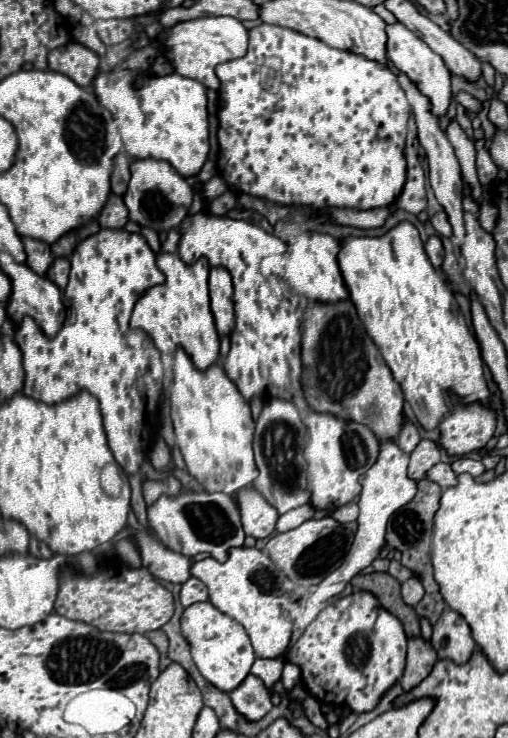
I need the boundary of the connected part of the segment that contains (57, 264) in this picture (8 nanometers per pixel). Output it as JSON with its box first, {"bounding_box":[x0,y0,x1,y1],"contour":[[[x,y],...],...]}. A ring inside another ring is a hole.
{"bounding_box":[45,258,69,290],"contour":[[[55,258],[45,276],[49,280],[53,280],[53,284],[57,284],[61,290],[65,290],[65,284],[69,280],[69,260],[67,258]]]}

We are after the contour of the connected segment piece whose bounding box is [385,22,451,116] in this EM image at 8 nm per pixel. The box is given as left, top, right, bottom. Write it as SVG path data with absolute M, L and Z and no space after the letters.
M401 22L387 24L385 32L387 32L387 44L385 44L387 46L387 58L391 60L391 64L399 72L405 72L417 84L419 92L431 100L433 114L443 116L447 112L449 100L451 100L451 72L445 66L443 58L439 54L435 54L415 32L411 32Z

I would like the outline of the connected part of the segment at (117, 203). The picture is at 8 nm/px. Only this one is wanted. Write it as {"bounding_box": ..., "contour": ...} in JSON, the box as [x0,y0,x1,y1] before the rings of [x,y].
{"bounding_box":[97,194,129,228],"contour":[[[111,194],[109,200],[105,202],[101,214],[97,216],[101,228],[123,228],[129,220],[129,214],[127,214],[127,208],[121,200],[121,196],[117,194]]]}

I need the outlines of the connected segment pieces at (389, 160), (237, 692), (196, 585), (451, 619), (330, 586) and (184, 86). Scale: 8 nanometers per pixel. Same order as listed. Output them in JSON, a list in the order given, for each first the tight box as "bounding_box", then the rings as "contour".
[{"bounding_box":[217,24,411,210],"contour":[[[259,24],[249,30],[249,48],[243,58],[235,58],[229,62],[223,62],[217,66],[217,78],[221,80],[219,86],[219,174],[225,178],[225,182],[233,190],[241,190],[245,194],[261,196],[267,200],[273,200],[283,206],[315,206],[315,208],[357,208],[357,210],[369,210],[369,208],[383,208],[397,200],[401,194],[401,188],[405,184],[405,132],[407,132],[407,120],[411,118],[411,104],[405,98],[405,92],[401,90],[397,76],[391,68],[387,68],[381,62],[367,60],[361,54],[349,52],[349,50],[337,50],[327,46],[325,42],[305,36],[301,32],[295,32],[291,28],[273,26],[273,24]]]},{"bounding_box":[229,674,273,720],"contour":[[[249,674],[235,690],[229,692],[229,696],[237,712],[247,720],[261,720],[273,708],[271,690],[255,674]]]},{"bounding_box":[181,578,207,608],"contour":[[[189,578],[183,588],[181,588],[181,604],[187,608],[189,604],[195,604],[195,602],[203,602],[207,600],[207,586],[199,580],[199,578]]]},{"bounding_box":[431,608,475,664],"contour":[[[445,608],[437,624],[433,626],[431,644],[437,650],[439,658],[449,658],[457,664],[469,660],[475,648],[475,640],[471,636],[471,628],[461,614],[451,608]]]},{"bounding_box":[315,440,417,602],"contour":[[[383,440],[379,444],[379,456],[377,462],[363,474],[361,478],[361,490],[359,501],[357,502],[361,512],[357,518],[358,530],[353,540],[353,546],[343,562],[341,568],[337,568],[335,572],[331,572],[319,586],[315,592],[315,602],[327,602],[333,596],[341,594],[343,588],[349,584],[349,580],[359,574],[363,568],[367,568],[377,556],[379,550],[385,546],[385,526],[387,520],[393,512],[397,512],[397,508],[405,506],[409,500],[413,500],[413,496],[417,494],[417,482],[411,480],[407,476],[407,464],[409,464],[409,454],[405,454],[395,440]]]},{"bounding_box":[93,70,209,176],"contour":[[[111,70],[99,72],[93,80],[97,100],[103,108],[107,108],[121,132],[125,152],[131,158],[157,158],[167,160],[177,168],[181,176],[195,176],[209,152],[209,126],[207,126],[207,94],[205,86],[199,80],[185,78],[177,72],[165,76],[139,76],[137,70]]]}]

